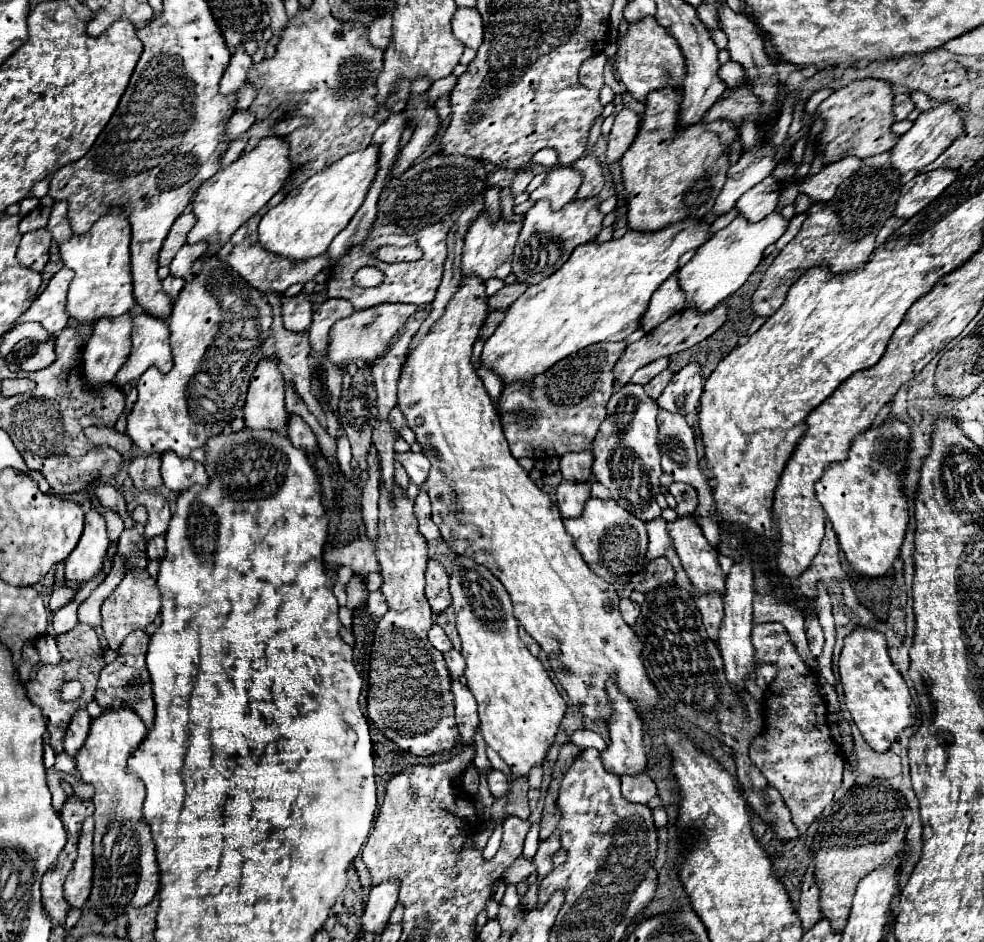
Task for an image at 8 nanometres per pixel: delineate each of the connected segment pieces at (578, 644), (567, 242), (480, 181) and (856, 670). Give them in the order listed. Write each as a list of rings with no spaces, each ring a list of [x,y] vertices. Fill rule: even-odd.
[[[467,277],[467,281],[461,279],[459,289],[451,297],[451,303],[447,303],[445,313],[435,325],[431,325],[427,337],[411,349],[401,369],[397,407],[407,419],[407,425],[413,429],[423,453],[431,461],[431,473],[425,485],[433,505],[433,521],[441,529],[449,549],[457,555],[471,557],[479,565],[485,565],[503,583],[511,597],[515,619],[547,653],[553,673],[573,705],[577,705],[589,719],[607,721],[611,707],[607,703],[605,683],[611,675],[617,675],[619,689],[631,697],[639,709],[639,715],[649,721],[653,719],[651,707],[655,707],[661,697],[645,673],[641,661],[643,645],[619,613],[619,595],[611,583],[591,573],[575,549],[575,543],[567,537],[557,505],[531,481],[525,469],[509,453],[499,415],[471,363],[471,349],[487,313],[485,283],[475,281],[475,277]]]
[[[573,199],[563,209],[553,211],[549,201],[537,201],[527,213],[523,221],[523,229],[519,233],[519,241],[515,243],[513,253],[513,273],[521,283],[535,285],[555,273],[573,253],[575,247],[589,243],[601,231],[603,213],[599,211],[599,199]]]
[[[431,155],[429,159],[423,159],[415,163],[411,169],[401,173],[399,177],[393,177],[383,187],[383,193],[379,197],[379,209],[375,217],[375,225],[371,227],[371,233],[363,245],[351,247],[333,267],[329,275],[329,287],[327,295],[337,299],[347,299],[353,303],[355,309],[367,309],[377,303],[385,301],[403,301],[413,305],[425,305],[435,299],[435,291],[441,283],[443,275],[443,263],[447,255],[447,243],[445,237],[449,233],[449,227],[455,223],[459,213],[471,203],[473,195],[483,193],[485,207],[491,213],[491,217],[497,217],[501,213],[499,207],[499,187],[487,187],[487,177],[483,163],[473,157],[465,155]],[[417,243],[423,249],[423,259],[411,261],[411,263],[381,263],[373,259],[373,251],[383,245],[411,245]],[[373,265],[383,271],[383,283],[377,287],[363,289],[353,283],[353,275],[357,269]]]
[[[855,629],[845,637],[843,651],[839,657],[839,675],[841,687],[845,693],[845,705],[859,727],[867,745],[879,753],[887,751],[891,743],[899,737],[899,733],[915,723],[911,705],[913,699],[909,695],[907,683],[901,673],[895,669],[885,635],[875,629]]]

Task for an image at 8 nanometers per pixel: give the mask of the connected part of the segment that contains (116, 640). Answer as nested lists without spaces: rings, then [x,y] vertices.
[[[127,569],[123,581],[115,587],[115,591],[103,601],[101,607],[101,615],[103,615],[103,635],[107,639],[107,647],[117,651],[119,645],[123,643],[123,639],[135,631],[135,629],[145,629],[149,623],[153,623],[153,619],[159,615],[159,607],[161,607],[161,597],[159,597],[159,589],[155,579],[145,571],[145,569]]]

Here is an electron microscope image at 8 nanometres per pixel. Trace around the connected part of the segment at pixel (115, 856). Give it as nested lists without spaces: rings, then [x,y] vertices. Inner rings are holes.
[[[127,707],[105,709],[99,717],[91,719],[87,741],[75,755],[75,767],[81,779],[95,787],[95,795],[93,795],[93,805],[95,805],[95,813],[93,813],[95,869],[93,873],[95,875],[93,875],[93,891],[89,897],[89,905],[93,905],[93,909],[105,919],[125,913],[129,907],[147,905],[159,889],[159,867],[155,861],[155,845],[151,841],[151,827],[147,825],[147,821],[143,821],[143,813],[141,813],[141,807],[145,801],[145,785],[139,781],[139,777],[127,773],[127,759],[141,745],[145,735],[147,735],[147,727],[143,725],[141,717],[133,713],[133,709],[127,709]]]

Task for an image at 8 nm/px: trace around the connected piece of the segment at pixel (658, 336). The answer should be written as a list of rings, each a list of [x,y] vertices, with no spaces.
[[[725,303],[715,307],[711,313],[699,313],[697,309],[683,309],[681,313],[669,317],[667,321],[663,321],[663,325],[657,325],[653,331],[649,331],[643,339],[639,339],[637,343],[627,345],[625,353],[619,357],[619,361],[615,363],[615,383],[617,385],[627,385],[633,377],[633,373],[641,367],[645,367],[647,363],[659,359],[659,357],[669,357],[673,353],[681,353],[697,343],[701,343],[703,339],[707,339],[709,335],[713,335],[727,319],[727,307]]]

